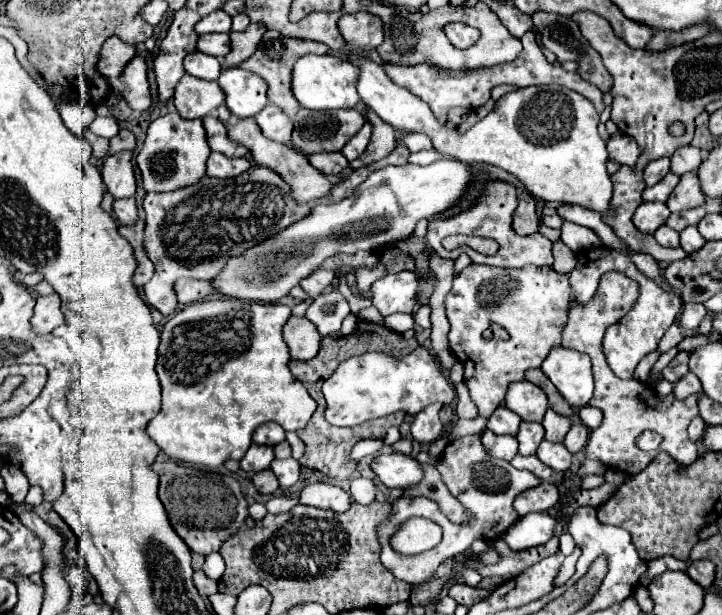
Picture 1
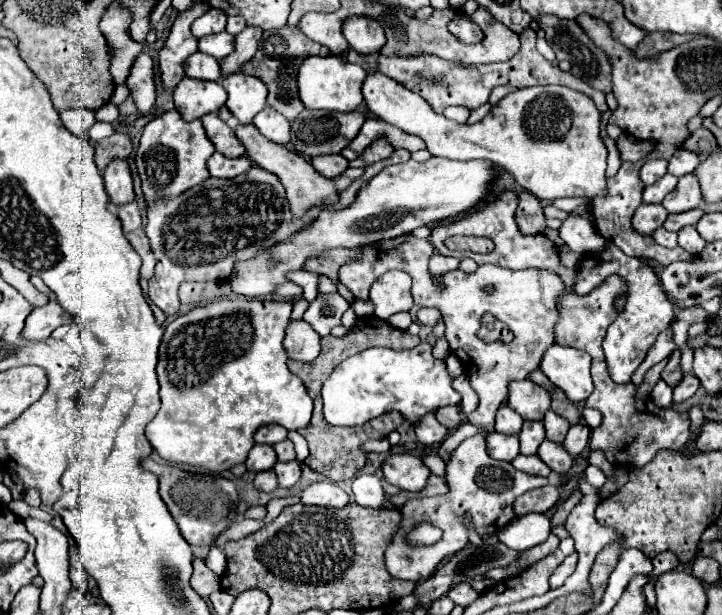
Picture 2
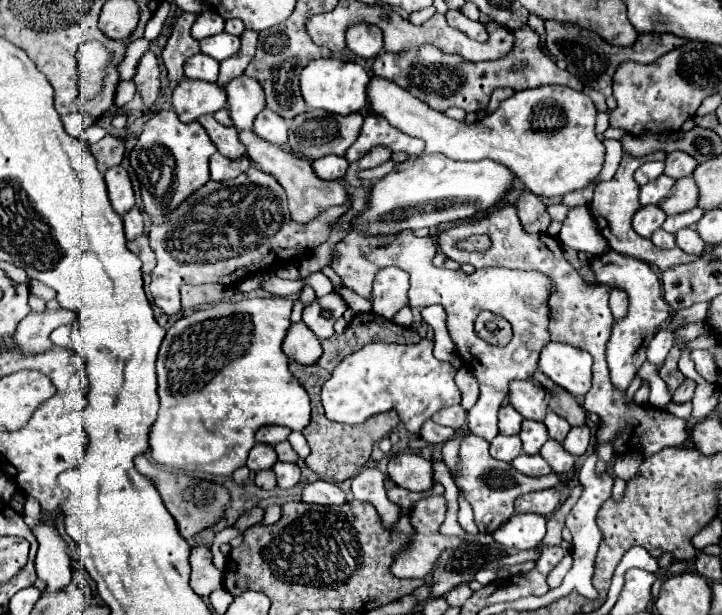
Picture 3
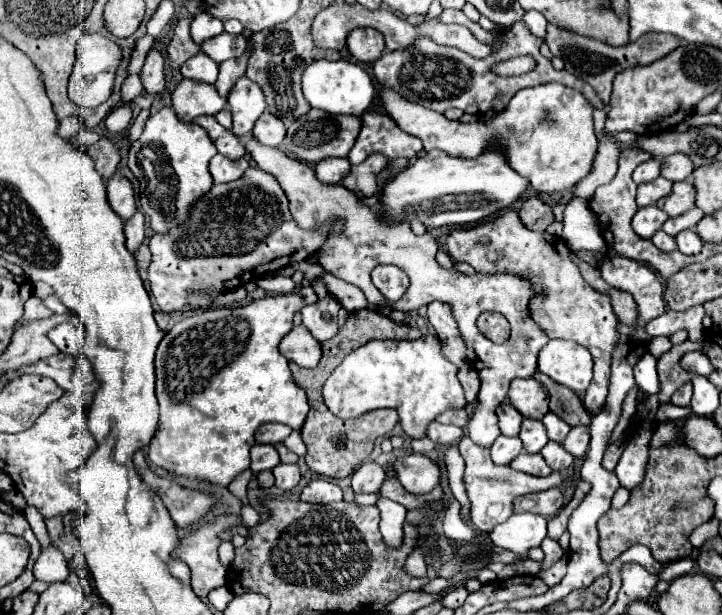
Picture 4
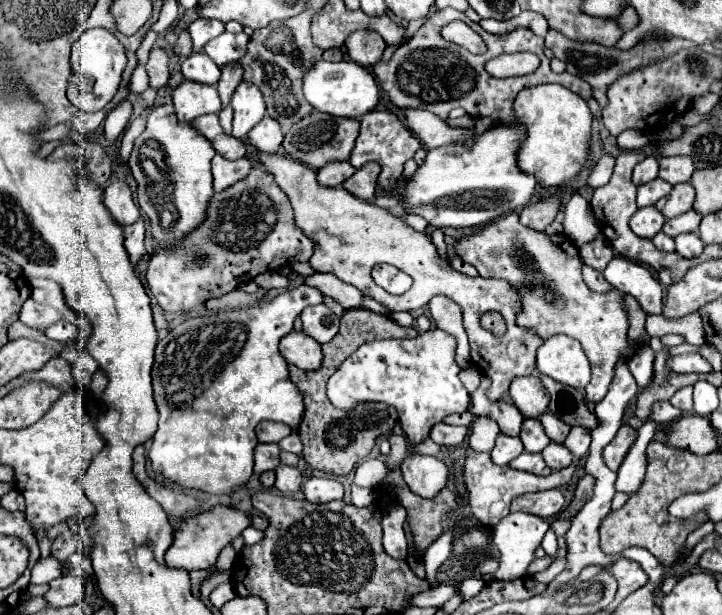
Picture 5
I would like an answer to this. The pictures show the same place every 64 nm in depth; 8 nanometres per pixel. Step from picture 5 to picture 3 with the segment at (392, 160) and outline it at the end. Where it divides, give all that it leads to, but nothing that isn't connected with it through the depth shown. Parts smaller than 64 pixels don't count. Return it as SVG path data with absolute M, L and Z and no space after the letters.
M370 114L364 118L364 126L362 132L358 136L358 140L348 148L346 152L346 160L354 162L360 160L360 156L364 156L372 146L388 146L392 148L392 152L408 152L410 156L418 156L424 152L424 142L418 138L412 138L404 132L400 132L398 128L390 126L382 116Z

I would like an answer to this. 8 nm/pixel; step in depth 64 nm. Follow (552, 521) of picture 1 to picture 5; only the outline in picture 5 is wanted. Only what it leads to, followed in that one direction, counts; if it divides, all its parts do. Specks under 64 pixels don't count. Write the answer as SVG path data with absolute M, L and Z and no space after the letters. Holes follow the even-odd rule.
M524 512L508 514L500 520L490 532L492 542L500 552L500 568L494 576L510 580L526 574L528 564L534 560L534 550L540 546L548 528L544 518ZM504 552L512 552L512 556L504 556Z

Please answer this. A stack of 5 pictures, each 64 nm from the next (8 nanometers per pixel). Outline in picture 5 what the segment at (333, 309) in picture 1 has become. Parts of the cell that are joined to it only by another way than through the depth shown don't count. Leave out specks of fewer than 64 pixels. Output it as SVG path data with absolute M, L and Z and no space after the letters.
M326 304L304 308L300 318L302 318L302 324L304 324L304 332L320 344L332 340L338 332L340 320Z

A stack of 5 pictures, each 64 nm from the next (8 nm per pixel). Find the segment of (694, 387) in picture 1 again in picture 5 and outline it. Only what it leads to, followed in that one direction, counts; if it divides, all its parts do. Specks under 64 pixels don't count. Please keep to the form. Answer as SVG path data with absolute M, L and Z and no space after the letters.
M686 386L686 388L680 388L672 398L670 398L672 406L684 410L686 414L692 412L692 386Z

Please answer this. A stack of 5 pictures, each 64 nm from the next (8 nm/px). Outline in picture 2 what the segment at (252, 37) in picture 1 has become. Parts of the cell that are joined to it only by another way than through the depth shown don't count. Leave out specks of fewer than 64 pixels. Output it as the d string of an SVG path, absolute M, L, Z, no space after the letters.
M248 26L248 28L244 28L240 34L236 34L236 36L234 36L234 38L236 38L234 52L220 62L222 74L238 72L240 66L242 66L244 62L248 62L248 60L256 54L260 36L262 36L262 28L256 28L256 26Z

